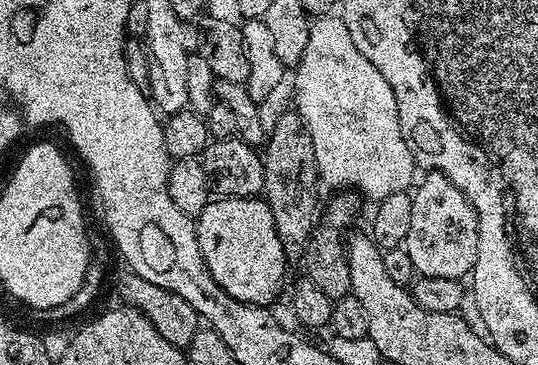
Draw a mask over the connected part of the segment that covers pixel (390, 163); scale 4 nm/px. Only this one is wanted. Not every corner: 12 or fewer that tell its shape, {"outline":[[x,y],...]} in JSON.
{"outline":[[341,17],[293,74],[318,177],[374,204],[415,185],[396,96]]}

